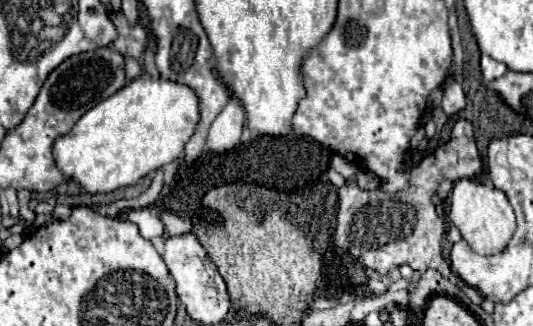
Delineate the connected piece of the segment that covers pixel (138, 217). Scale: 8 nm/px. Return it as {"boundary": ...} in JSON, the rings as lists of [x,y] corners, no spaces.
{"boundary":[[[148,208],[130,210],[130,212],[128,212],[128,220],[134,222],[134,224],[140,228],[140,234],[142,234],[144,238],[148,238],[148,240],[164,234],[164,226],[162,226],[160,218],[154,216],[154,214],[150,214]]]}

